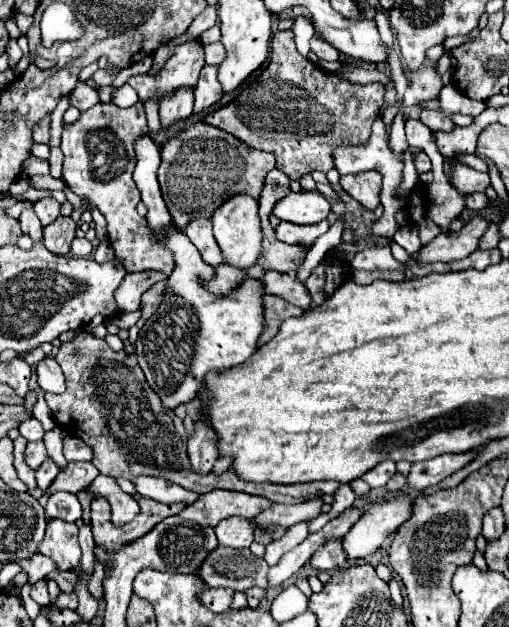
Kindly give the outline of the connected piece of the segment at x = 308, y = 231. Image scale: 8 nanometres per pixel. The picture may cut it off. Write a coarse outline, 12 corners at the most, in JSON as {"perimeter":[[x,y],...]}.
{"perimeter":[[328,219],[316,225],[280,221],[276,237],[288,245],[312,245],[330,229]]}

